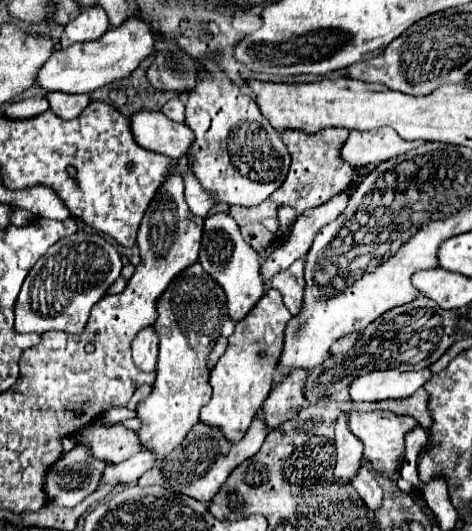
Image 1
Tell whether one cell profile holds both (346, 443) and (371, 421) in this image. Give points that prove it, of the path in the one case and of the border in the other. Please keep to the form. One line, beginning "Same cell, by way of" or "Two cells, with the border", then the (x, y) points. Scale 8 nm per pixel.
Two cells, with the border (347, 415), (349, 431), (353, 435), (355, 435), (355, 437), (357, 437), (359, 441), (361, 441), (362, 446), (364, 447), (362, 458), (363, 460)

